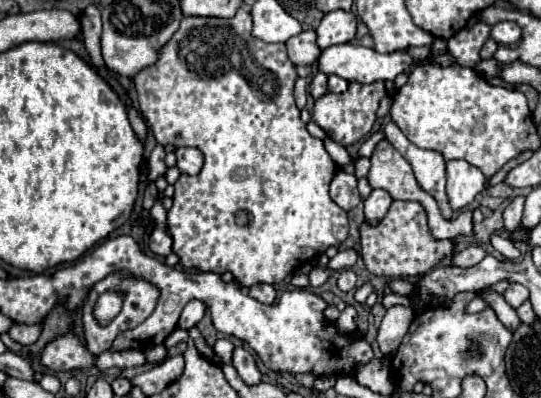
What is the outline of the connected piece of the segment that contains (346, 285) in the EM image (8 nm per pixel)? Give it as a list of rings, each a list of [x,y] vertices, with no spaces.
[[[352,269],[342,270],[337,279],[337,287],[343,291],[348,292],[356,286],[357,276]]]

